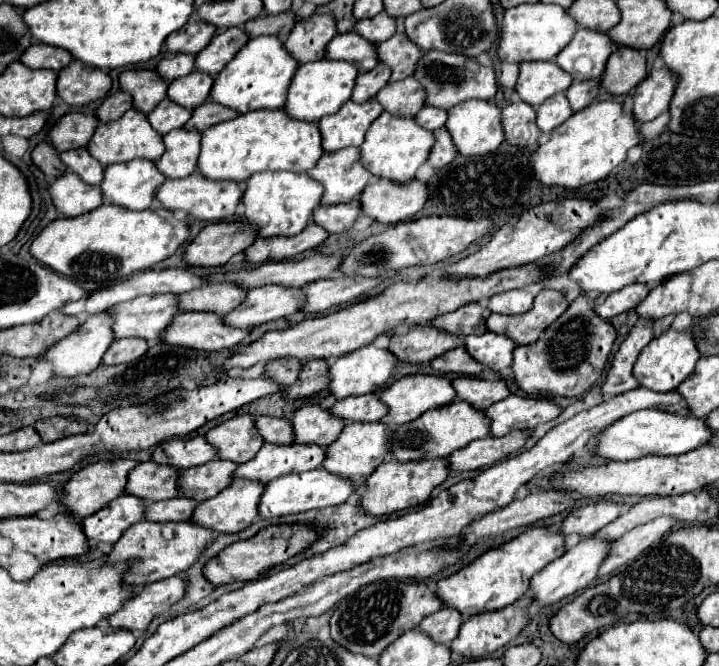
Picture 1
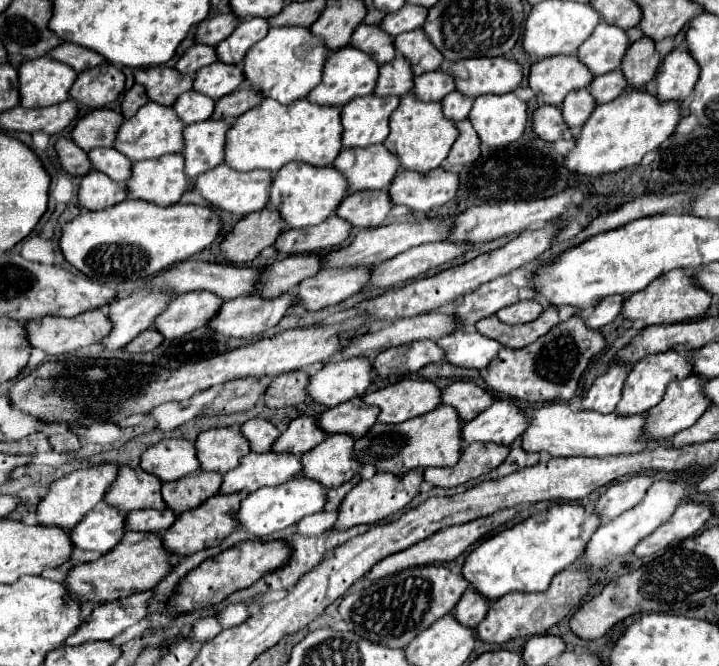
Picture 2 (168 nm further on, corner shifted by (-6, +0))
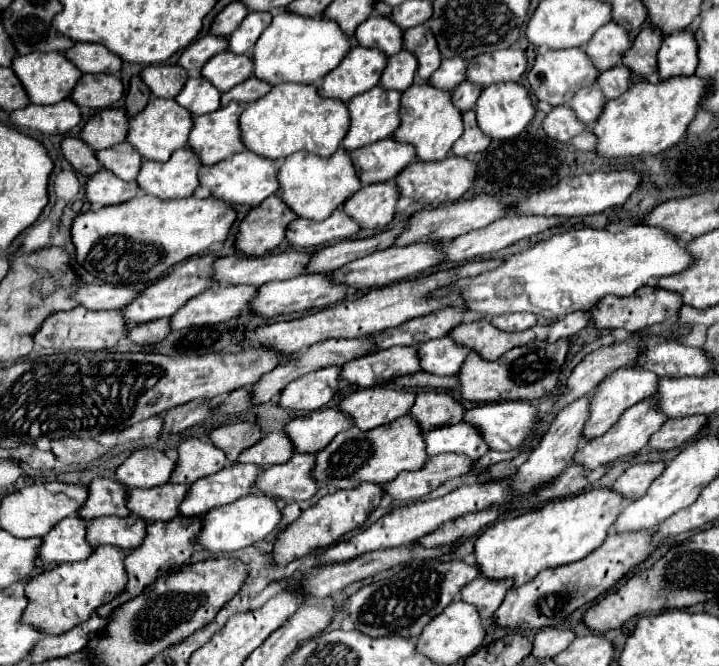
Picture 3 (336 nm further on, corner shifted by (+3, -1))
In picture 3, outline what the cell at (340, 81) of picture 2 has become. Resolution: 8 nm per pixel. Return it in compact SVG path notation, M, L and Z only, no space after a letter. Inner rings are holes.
M353 46L341 64L323 76L317 86L319 96L349 102L353 96L375 88L385 68L385 60L387 58L375 48Z

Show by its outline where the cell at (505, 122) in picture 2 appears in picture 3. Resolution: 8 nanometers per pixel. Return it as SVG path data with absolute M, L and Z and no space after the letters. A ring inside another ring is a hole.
M515 82L509 84L493 84L481 92L475 104L475 114L477 114L477 126L481 132L485 132L491 140L511 140L519 136L519 132L533 120L535 108L531 102L529 92Z

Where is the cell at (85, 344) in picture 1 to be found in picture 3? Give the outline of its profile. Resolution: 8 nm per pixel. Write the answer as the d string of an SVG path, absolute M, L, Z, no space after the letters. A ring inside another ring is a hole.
M201 256L201 258L189 258L185 260L185 264L177 264L177 268L171 268L169 274L165 274L161 280L157 280L155 284L149 284L139 296L137 300L133 300L129 306L125 306L121 312L123 316L129 320L129 328L135 328L137 324L145 324L149 320L159 320L159 318L169 318L173 316L189 298L197 296L199 292L203 292L207 286L211 286L209 282L209 272L211 272L211 264L215 258L211 256Z

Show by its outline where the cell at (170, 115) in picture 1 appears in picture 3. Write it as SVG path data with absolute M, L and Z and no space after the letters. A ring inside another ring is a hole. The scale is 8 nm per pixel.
M189 78L183 90L177 94L177 104L187 108L193 116L209 114L219 108L219 92L203 78Z

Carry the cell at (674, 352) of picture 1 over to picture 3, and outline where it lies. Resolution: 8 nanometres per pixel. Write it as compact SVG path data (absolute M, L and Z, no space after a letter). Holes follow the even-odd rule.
M621 368L615 370L613 374L609 374L599 386L597 390L589 396L591 400L591 416L585 424L583 436L585 438L593 438L593 436L603 436L621 416L621 412L625 412L625 408L631 408L633 404L641 402L643 398L653 396L653 392L657 392L657 376L653 376L653 372L641 372L637 368Z

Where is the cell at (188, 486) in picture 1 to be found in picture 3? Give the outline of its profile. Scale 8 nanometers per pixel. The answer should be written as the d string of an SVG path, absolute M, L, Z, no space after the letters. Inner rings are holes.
M163 484L157 488L133 488L129 490L127 506L129 510L147 520L147 522L167 522L177 516L177 508L181 500L185 498L185 492L189 492L191 484Z

